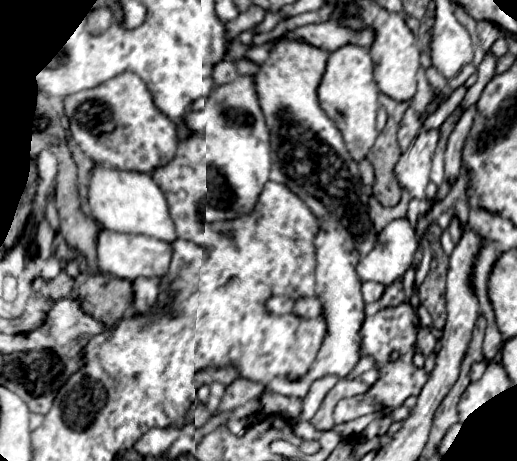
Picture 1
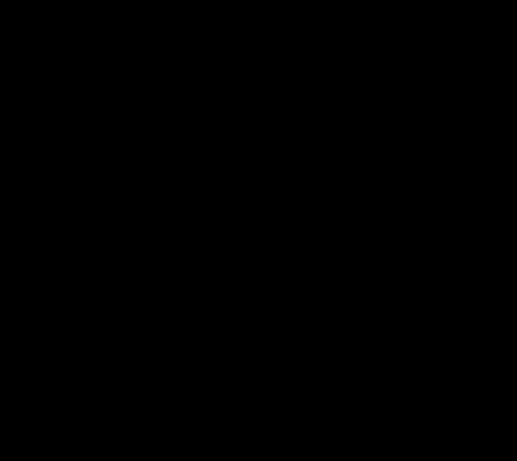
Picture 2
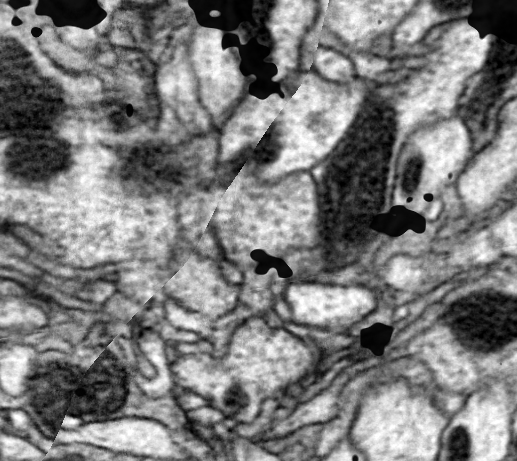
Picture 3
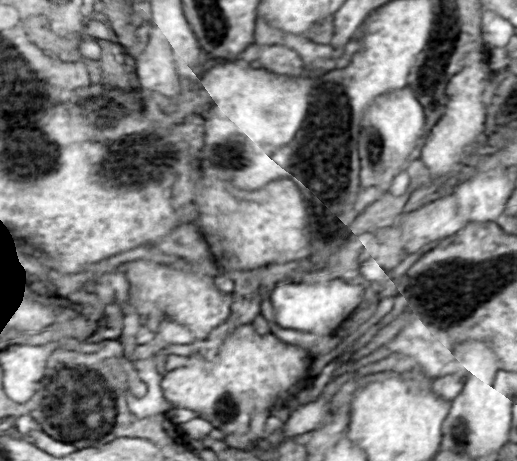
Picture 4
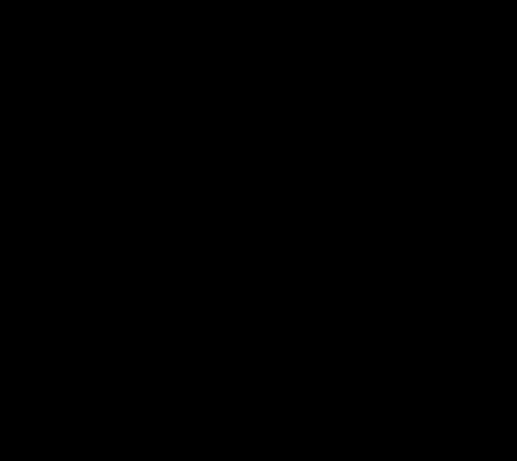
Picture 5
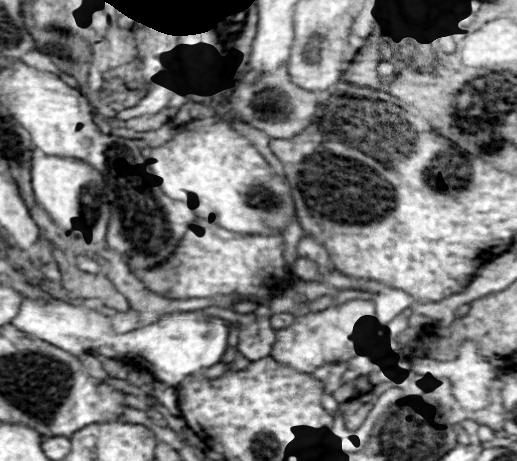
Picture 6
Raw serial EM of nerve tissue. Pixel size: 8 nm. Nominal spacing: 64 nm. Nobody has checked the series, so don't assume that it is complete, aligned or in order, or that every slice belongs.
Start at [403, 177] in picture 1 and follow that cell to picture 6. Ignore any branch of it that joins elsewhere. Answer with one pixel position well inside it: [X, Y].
[125, 322]

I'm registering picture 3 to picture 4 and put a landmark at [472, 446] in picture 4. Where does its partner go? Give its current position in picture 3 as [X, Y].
[469, 459]

